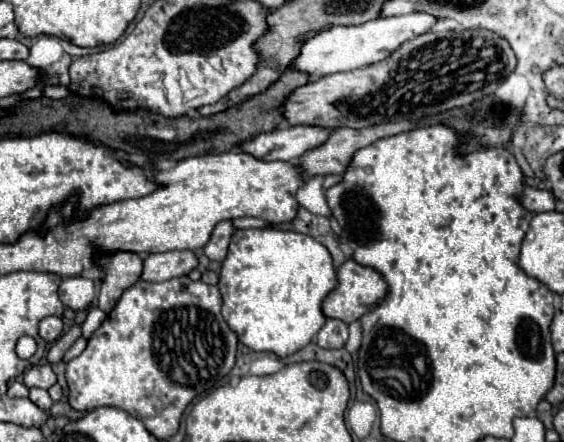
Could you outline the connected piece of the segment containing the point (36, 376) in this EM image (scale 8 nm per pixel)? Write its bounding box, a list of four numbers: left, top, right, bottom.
[23,364,57,390]

